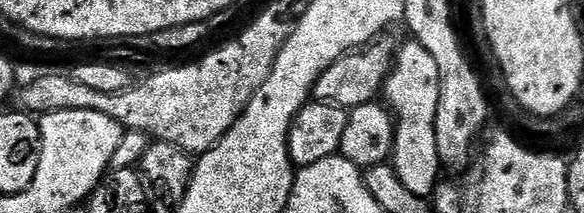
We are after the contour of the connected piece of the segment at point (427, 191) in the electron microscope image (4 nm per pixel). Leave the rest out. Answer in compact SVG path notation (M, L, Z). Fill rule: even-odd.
M422 50L414 51L398 53L391 74L387 77L385 97L387 96L386 103L397 121L398 135L407 136L407 140L396 139L393 149L393 167L397 178L406 188L413 190L413 194L430 197L441 180L435 133L437 102L441 98L441 78L433 57Z

